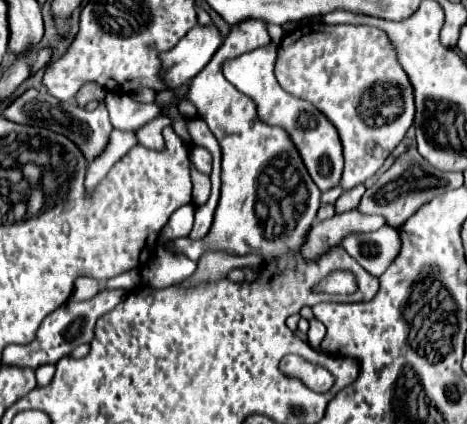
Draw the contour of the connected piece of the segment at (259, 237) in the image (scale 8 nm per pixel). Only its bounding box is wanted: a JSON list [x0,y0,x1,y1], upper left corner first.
[169,19,321,261]

